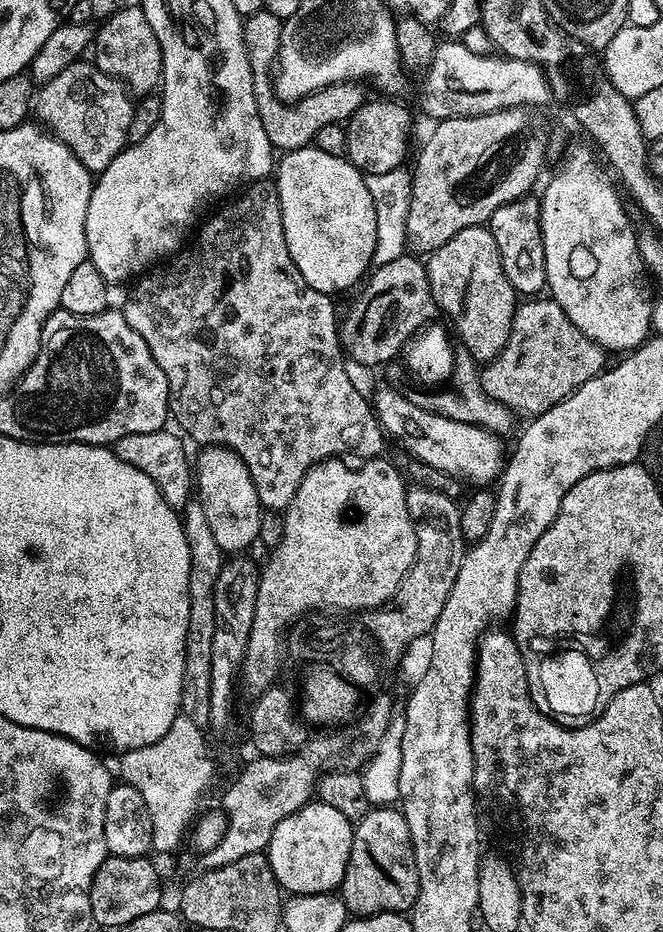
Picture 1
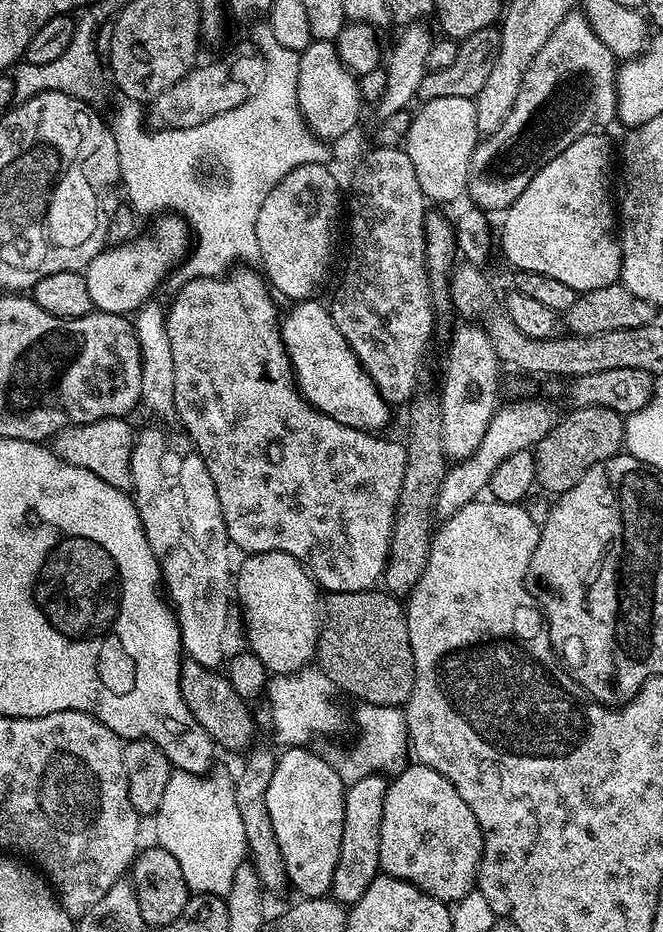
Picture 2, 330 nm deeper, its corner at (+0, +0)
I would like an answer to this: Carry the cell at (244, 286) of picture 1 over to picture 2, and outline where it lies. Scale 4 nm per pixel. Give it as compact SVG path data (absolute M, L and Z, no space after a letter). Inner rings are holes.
M244 266L239 270L229 271L223 276L211 276L210 278L194 278L187 280L179 285L180 289L176 292L176 297L169 303L166 308L166 338L170 340L170 354L174 358L174 406L176 407L175 419L180 420L180 424L185 428L187 439L190 441L197 455L200 456L202 462L205 463L206 470L209 471L210 478L214 482L214 490L218 494L218 506L222 506L222 518L226 522L226 530L228 531L229 541L233 545L236 544L241 548L241 553L251 554L254 552L281 552L282 554L290 554L290 558L294 558L297 562L304 565L304 569L312 575L313 580L325 593L342 592L342 591L366 591L375 589L381 583L384 567L388 564L388 547L392 541L392 520L396 516L396 503L398 502L398 494L402 490L402 474L406 470L406 450L401 441L382 440L371 431L362 428L351 428L342 422L334 422L334 418L330 418L326 414L322 414L309 400L305 400L300 394L299 388L296 386L296 377L292 374L292 363L288 361L288 349L284 347L282 338L280 337L281 313L276 313L276 304L272 301L273 293L270 291L269 285L266 283L265 277L259 271L251 272L251 267Z

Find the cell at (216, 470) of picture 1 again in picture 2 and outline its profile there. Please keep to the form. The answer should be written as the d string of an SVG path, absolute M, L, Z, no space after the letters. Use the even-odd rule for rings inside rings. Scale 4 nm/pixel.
M254 552L243 557L244 561L239 561L238 571L234 576L234 596L240 599L240 604L244 607L244 624L248 627L248 644L247 647L255 654L261 662L267 667L269 673L289 673L297 672L302 668L309 667L313 663L316 655L316 643L320 634L322 621L322 592L318 587L312 575L304 569L304 565L297 562L294 558L290 558L290 554L282 554L281 552Z

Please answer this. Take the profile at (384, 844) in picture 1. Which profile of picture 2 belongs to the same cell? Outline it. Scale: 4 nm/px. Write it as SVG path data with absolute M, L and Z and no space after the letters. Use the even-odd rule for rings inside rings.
M412 762L391 777L382 806L380 871L383 875L410 882L439 900L455 902L474 888L483 849L484 832L478 826L478 818L474 818L474 810L462 802L462 794L438 770Z

